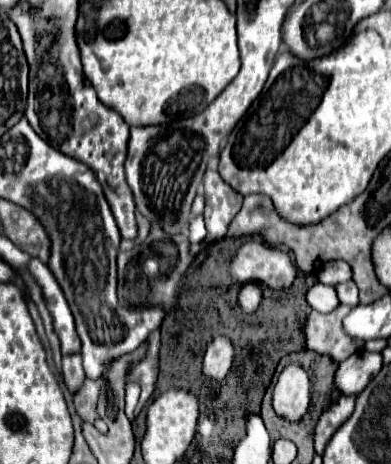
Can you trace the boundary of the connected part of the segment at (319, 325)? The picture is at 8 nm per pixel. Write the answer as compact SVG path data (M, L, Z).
M338 305L334 311L322 315L310 311L306 317L306 349L320 355L328 355L336 365L358 351L354 341L342 333L342 319L350 313L348 305Z

